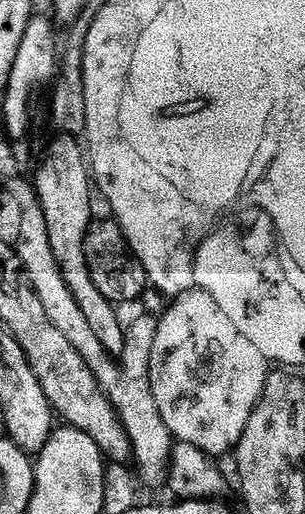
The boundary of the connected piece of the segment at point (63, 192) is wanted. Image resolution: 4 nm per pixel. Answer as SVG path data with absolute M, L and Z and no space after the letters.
M60 134L47 148L44 158L36 172L32 185L37 192L38 203L47 221L48 240L51 241L52 254L64 276L65 286L72 292L73 299L88 323L88 328L103 344L111 357L121 357L125 348L125 327L118 320L115 305L102 296L92 284L88 272L87 257L84 256L84 240L90 228L92 215L92 180L81 141L75 135Z

